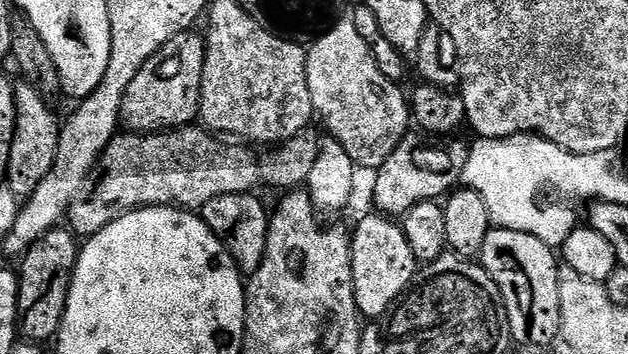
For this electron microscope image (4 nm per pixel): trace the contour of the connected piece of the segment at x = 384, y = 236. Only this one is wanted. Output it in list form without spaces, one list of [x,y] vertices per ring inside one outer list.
[[[370,213],[351,235],[351,268],[353,269],[353,289],[360,316],[374,321],[385,314],[397,300],[407,292],[421,264],[416,259],[402,226],[394,218],[382,213]]]

